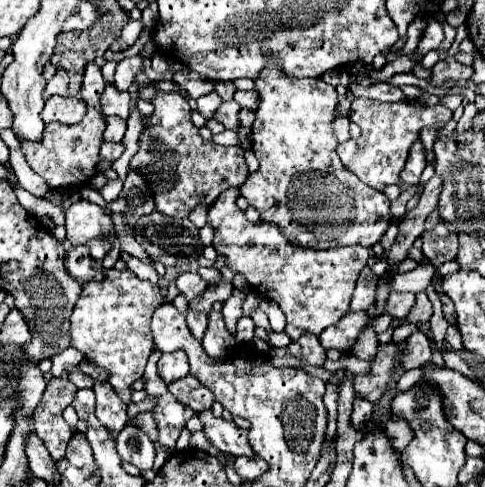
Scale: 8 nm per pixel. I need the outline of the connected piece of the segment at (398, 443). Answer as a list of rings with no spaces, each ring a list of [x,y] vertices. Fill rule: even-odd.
[[[389,417],[385,424],[386,434],[392,439],[393,447],[401,452],[414,437],[414,431],[410,431],[410,425],[402,417]]]

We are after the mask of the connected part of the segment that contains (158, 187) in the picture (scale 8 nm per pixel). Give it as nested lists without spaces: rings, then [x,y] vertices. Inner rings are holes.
[[[156,91],[150,101],[154,113],[144,117],[144,129],[138,141],[138,153],[130,159],[130,167],[142,167],[142,175],[154,183],[156,211],[168,217],[186,219],[198,205],[210,207],[228,187],[240,187],[250,175],[244,149],[222,147],[204,141],[190,119],[190,105],[178,91]]]

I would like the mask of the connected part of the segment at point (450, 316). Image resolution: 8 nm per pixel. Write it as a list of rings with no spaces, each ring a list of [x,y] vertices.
[[[440,294],[439,296],[442,303],[442,309],[447,321],[452,325],[456,325],[457,315],[452,300],[445,294]]]

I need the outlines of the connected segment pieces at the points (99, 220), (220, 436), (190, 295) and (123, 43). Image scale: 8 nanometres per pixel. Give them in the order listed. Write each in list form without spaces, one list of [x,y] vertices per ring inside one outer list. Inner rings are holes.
[[[80,199],[66,211],[66,231],[72,245],[86,245],[90,255],[98,261],[112,249],[114,223],[106,209]]]
[[[212,409],[198,413],[206,439],[222,453],[234,455],[234,457],[256,457],[250,443],[248,443],[248,431],[236,427],[232,421],[226,421],[222,417],[214,417]]]
[[[180,273],[176,283],[178,283],[178,291],[186,299],[194,299],[194,297],[202,295],[202,291],[206,291],[206,287],[210,287],[210,283],[206,283],[198,273]]]
[[[130,21],[130,23],[126,23],[126,27],[122,27],[120,39],[110,45],[110,51],[124,51],[124,49],[130,49],[130,47],[136,43],[140,31],[142,31],[142,23],[140,23],[140,21]]]

